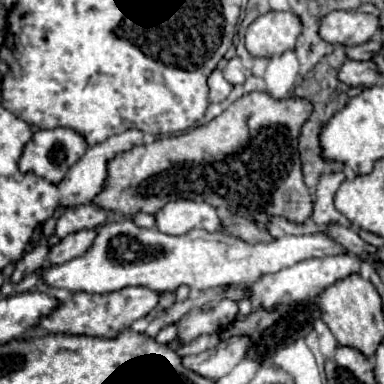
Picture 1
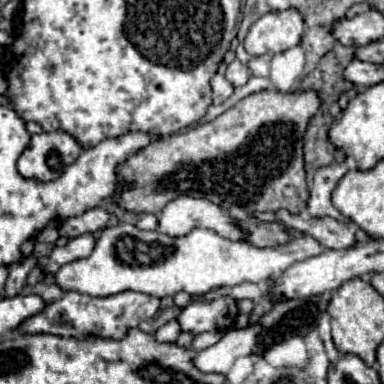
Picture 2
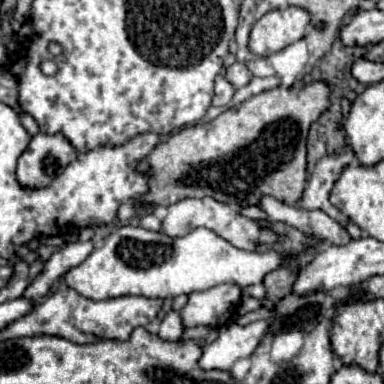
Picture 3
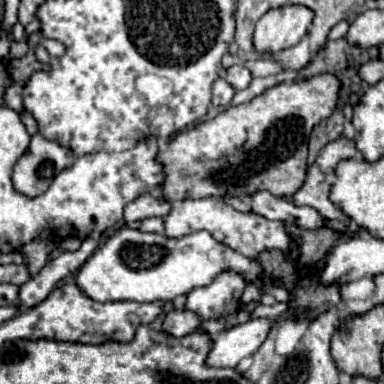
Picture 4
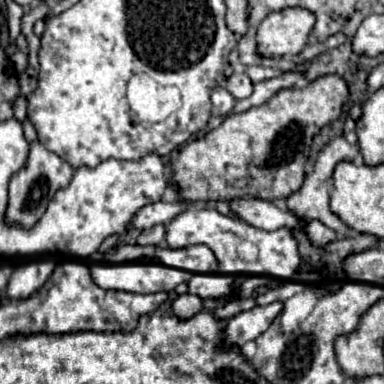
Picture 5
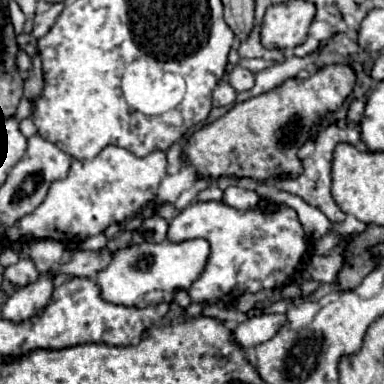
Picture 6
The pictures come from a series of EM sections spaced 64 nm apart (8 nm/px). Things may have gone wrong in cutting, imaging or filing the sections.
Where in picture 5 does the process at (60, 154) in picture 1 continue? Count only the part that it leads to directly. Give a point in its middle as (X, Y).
(30, 194)

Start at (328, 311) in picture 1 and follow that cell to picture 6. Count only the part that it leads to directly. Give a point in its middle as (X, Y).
(364, 375)

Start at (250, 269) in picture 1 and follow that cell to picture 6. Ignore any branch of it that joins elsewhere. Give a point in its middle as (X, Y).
(144, 275)

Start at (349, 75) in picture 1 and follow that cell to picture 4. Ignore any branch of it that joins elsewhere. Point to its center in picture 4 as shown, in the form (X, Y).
(375, 70)

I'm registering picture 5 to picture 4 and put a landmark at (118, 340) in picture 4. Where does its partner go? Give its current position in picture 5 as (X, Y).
(118, 328)

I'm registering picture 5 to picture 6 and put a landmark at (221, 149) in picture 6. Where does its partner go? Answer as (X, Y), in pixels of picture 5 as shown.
(221, 160)

